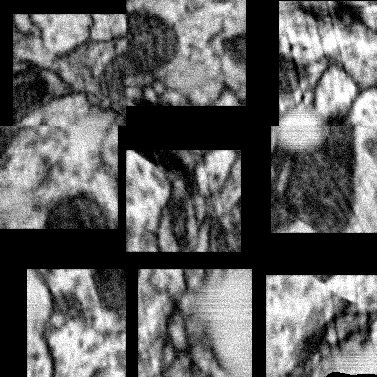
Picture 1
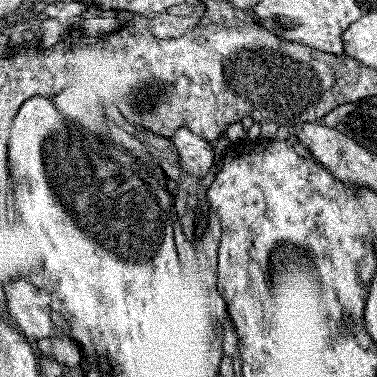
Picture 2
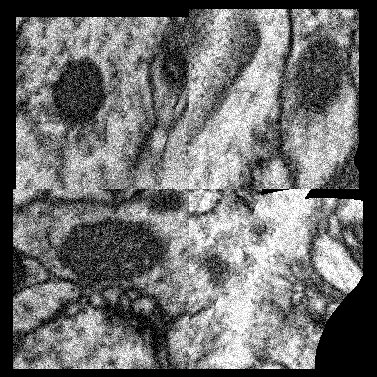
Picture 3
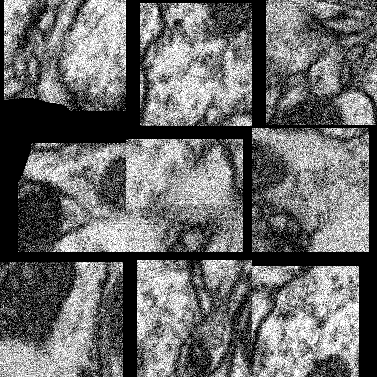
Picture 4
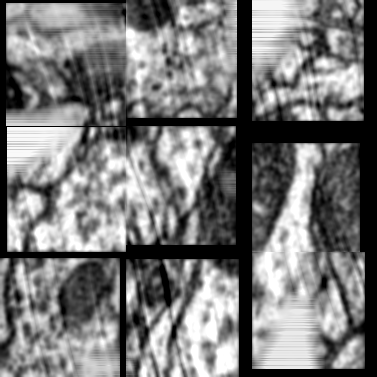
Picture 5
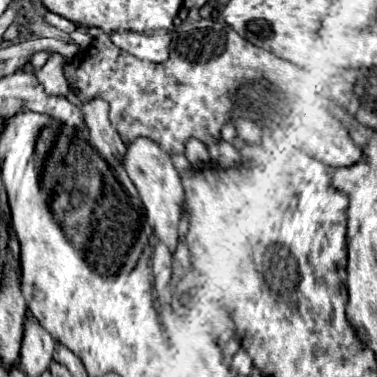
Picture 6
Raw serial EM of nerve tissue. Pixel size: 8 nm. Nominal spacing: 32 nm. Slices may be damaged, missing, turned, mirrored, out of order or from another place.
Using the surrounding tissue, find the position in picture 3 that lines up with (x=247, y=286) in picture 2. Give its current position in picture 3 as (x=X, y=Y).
(x=123, y=112)

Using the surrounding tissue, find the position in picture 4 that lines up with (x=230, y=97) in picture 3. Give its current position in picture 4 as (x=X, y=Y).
(x=54, y=333)

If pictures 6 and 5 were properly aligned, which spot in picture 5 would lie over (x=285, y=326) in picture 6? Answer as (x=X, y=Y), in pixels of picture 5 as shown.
(x=79, y=342)

